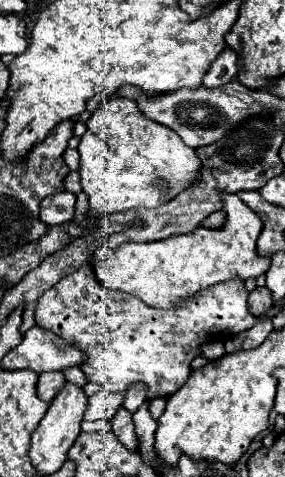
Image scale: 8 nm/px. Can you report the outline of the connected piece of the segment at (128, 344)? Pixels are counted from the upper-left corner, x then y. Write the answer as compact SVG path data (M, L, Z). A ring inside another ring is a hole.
M89 260L73 274L61 278L39 298L35 308L35 324L61 336L85 354L81 370L85 372L87 382L97 382L109 392L123 392L133 382L145 382L149 386L147 398L155 398L169 396L181 384L185 384L191 372L191 360L197 356L197 348L201 344L211 340L227 340L257 324L257 316L253 316L249 310L247 296L249 292L245 290L245 282L241 278L235 278L215 284L213 288L205 288L205 292L197 292L197 296L191 296L179 308L151 308L143 300L137 300L137 296L129 296L121 290L117 292L99 284L93 270L93 262Z

